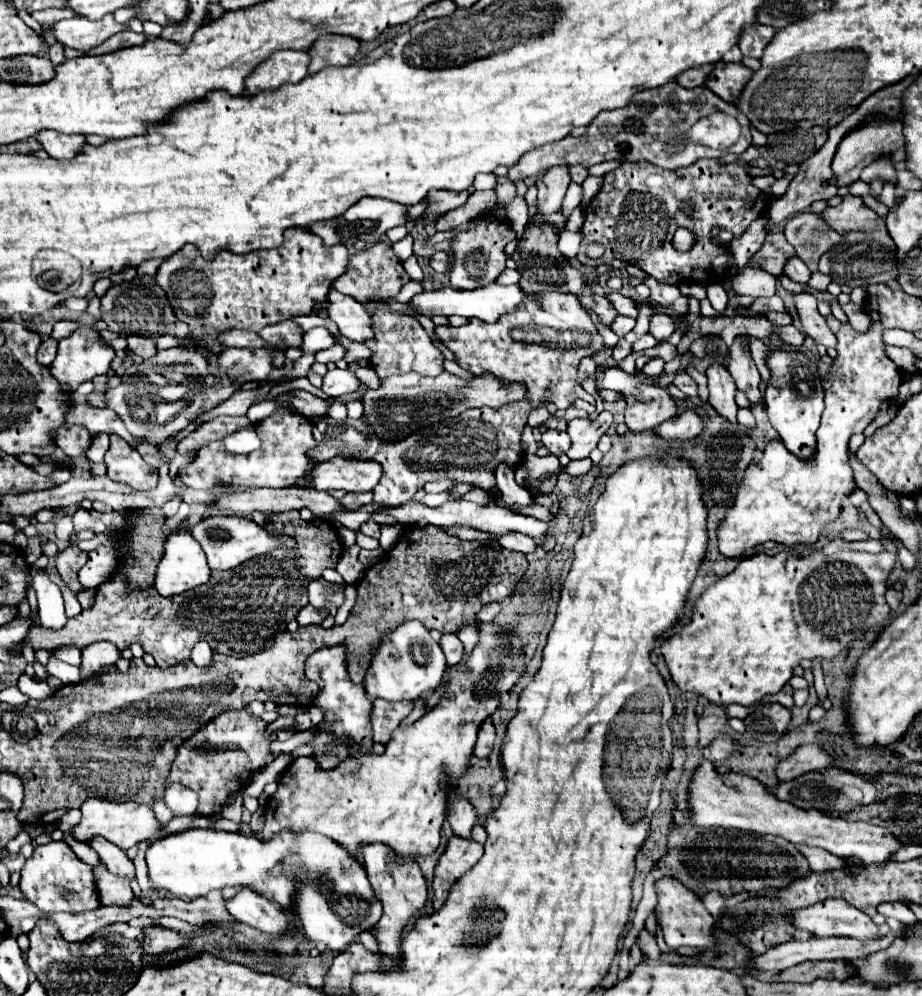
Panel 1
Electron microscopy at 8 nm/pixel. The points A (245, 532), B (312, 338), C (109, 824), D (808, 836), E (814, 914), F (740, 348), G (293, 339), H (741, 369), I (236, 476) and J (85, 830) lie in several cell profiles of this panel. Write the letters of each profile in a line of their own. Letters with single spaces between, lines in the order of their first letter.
A
B
C J
D
E
F H
G
I

